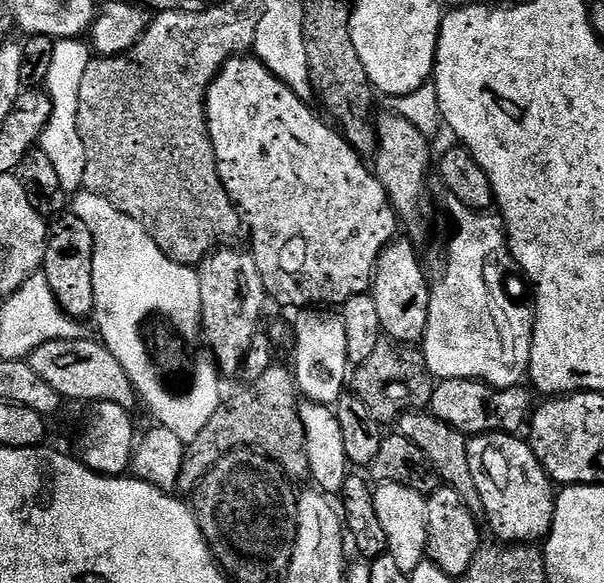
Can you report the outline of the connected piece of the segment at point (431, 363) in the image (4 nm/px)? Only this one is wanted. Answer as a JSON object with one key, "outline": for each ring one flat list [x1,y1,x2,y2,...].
{"outline":[[453,203,451,207,456,233,448,244,440,277,430,284,430,318,422,341,426,366,437,381,482,380,495,388,523,385,530,366,534,308,529,297,528,300,524,297,526,284,518,271,516,259,508,249,504,222,499,215,474,212,461,204]]}

